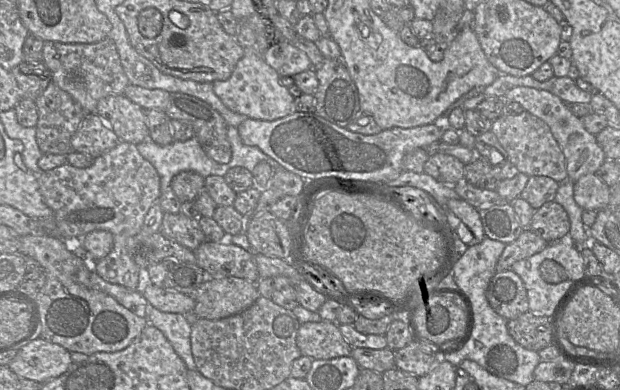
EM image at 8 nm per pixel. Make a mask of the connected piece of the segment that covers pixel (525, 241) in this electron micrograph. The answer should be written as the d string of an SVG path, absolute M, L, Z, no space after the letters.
M523 229L515 241L506 244L497 262L496 271L511 270L515 262L541 252L548 244L532 230Z

